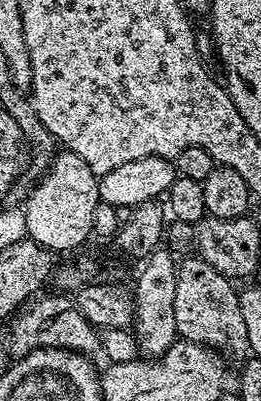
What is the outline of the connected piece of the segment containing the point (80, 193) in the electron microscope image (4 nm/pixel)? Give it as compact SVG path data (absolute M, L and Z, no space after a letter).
M65 149L50 163L46 176L39 181L38 187L30 191L26 199L24 214L26 217L26 234L41 247L47 247L55 253L70 253L86 238L90 239L93 229L93 211L100 202L98 197L98 179L76 157L76 153Z

